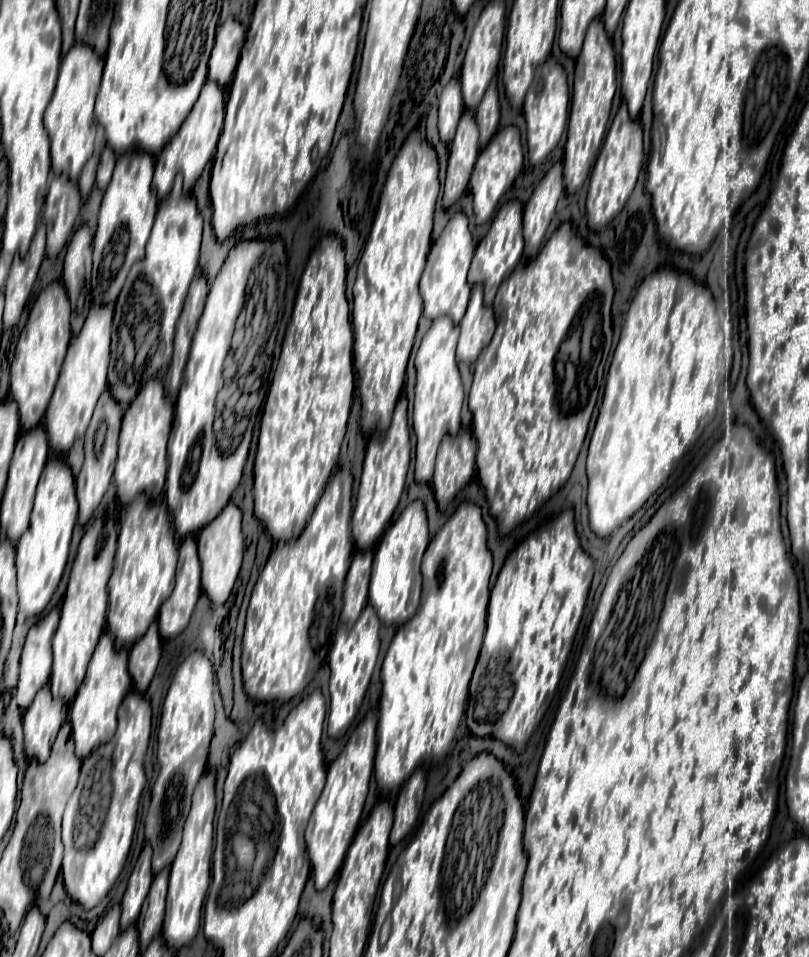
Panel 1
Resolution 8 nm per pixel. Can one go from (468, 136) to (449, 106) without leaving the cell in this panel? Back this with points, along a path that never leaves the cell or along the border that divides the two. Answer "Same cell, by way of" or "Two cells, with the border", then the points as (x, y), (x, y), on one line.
Two cells, with the border (447, 145), (449, 145), (449, 143), (454, 139), (456, 128), (458, 122), (460, 121), (460, 116), (464, 113), (465, 109)

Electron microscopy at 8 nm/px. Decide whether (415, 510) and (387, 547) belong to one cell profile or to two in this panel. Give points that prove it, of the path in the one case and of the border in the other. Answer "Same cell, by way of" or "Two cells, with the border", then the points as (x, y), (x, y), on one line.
Same cell, by way of (409, 514), (391, 539)

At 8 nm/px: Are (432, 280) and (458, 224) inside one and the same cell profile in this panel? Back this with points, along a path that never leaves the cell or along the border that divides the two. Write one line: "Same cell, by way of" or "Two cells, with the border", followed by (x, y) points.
Same cell, by way of (453, 253)

